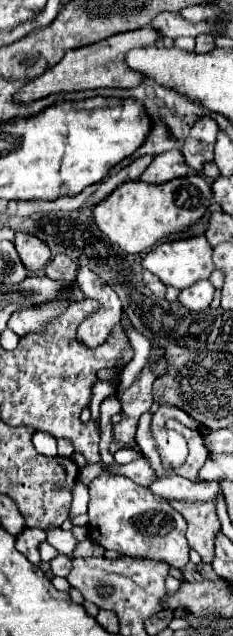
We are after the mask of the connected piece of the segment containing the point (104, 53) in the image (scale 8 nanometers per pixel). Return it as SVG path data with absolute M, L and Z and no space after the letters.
M148 25L144 29L112 35L100 43L94 43L94 45L88 45L82 49L72 49L62 57L60 63L56 63L54 67L44 71L40 77L26 83L16 93L16 99L22 103L28 103L28 101L34 101L34 99L40 99L40 97L46 97L52 93L62 93L62 91L84 91L84 89L98 89L98 87L118 87L118 89L136 87L146 77L144 77L144 73L136 73L134 69L128 69L128 65L124 63L124 55L134 47L158 45L160 41L162 41L160 33L156 33L156 29L152 29Z

